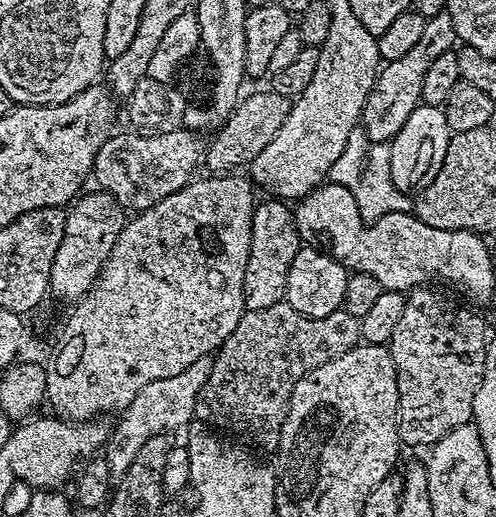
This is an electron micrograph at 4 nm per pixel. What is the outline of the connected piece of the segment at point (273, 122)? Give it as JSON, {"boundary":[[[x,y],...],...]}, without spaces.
{"boundary":[[[270,90],[255,92],[252,96],[244,95],[239,105],[229,114],[229,118],[212,135],[215,137],[212,138],[211,145],[206,145],[206,171],[211,174],[231,174],[248,166],[281,130],[282,123],[289,117],[292,103],[292,97],[282,96]]]}

